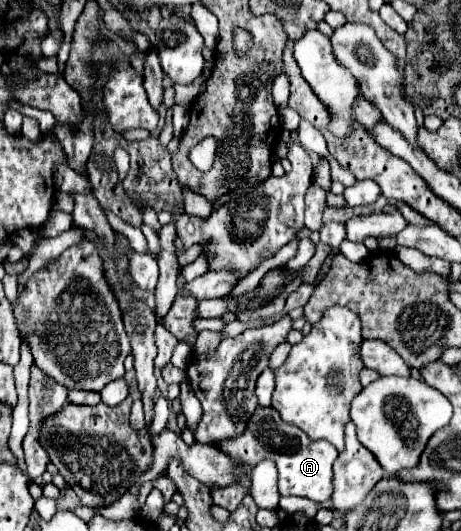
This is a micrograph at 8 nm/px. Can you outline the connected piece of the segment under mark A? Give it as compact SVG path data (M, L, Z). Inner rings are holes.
M258 408L254 412L254 416L250 418L246 432L238 438L220 442L218 448L222 452L226 452L230 458L234 458L236 462L246 464L248 468L258 464L258 460L272 458L278 464L282 496L300 496L300 498L308 498L316 504L332 498L332 492L334 492L332 464L338 456L336 448L326 440L312 442L302 430L282 422L280 414L274 408Z

